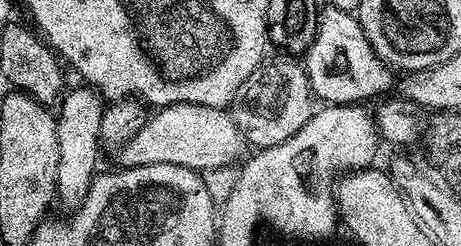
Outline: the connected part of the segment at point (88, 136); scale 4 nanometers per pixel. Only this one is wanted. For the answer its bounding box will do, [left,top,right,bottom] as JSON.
[56,85,106,209]

